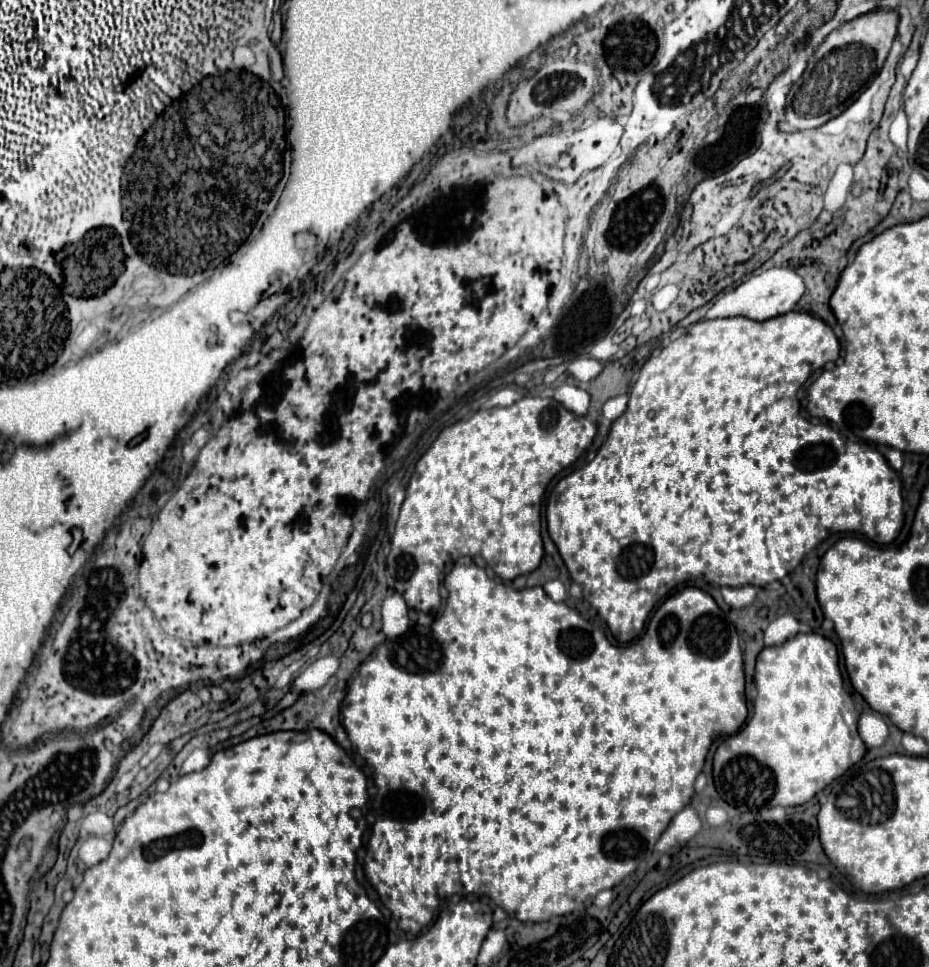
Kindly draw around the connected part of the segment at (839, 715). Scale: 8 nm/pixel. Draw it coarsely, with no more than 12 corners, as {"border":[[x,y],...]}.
{"border":[[763,647],[717,747],[731,807],[803,805],[865,755],[837,647]]}

